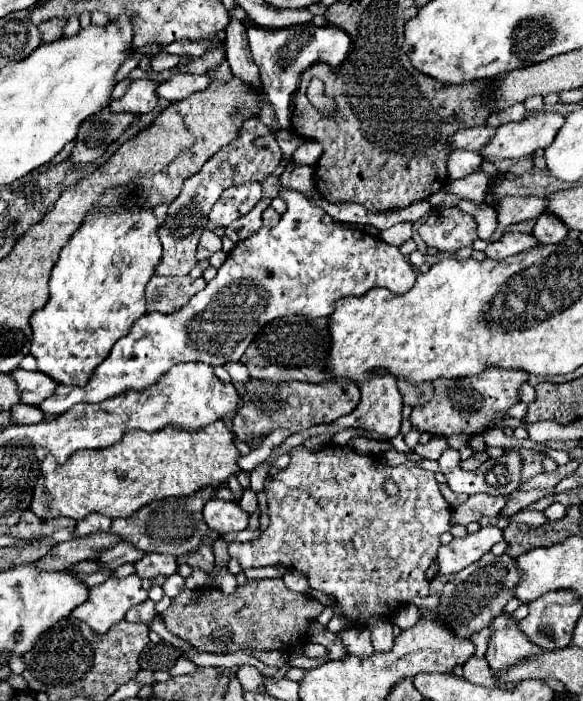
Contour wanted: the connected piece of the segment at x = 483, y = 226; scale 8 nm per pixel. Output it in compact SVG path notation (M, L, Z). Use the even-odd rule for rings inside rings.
M458 200L456 206L476 218L476 222L478 222L478 234L480 234L482 240L490 240L490 238L492 238L496 226L498 226L496 210L494 210L492 206L484 204L482 208L478 208L476 204L472 204L472 202L468 202L468 200Z

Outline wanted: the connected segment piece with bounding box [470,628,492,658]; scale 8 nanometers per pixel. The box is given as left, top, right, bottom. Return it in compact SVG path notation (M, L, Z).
M484 628L482 632L478 632L478 634L474 634L474 636L470 638L470 640L474 642L474 646L476 646L476 656L478 656L478 658L484 658L490 636L492 636L492 630L490 630L490 628Z

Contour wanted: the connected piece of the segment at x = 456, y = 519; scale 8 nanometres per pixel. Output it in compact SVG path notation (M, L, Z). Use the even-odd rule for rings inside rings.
M476 494L470 496L464 506L454 508L452 512L452 522L460 526L468 526L470 522L478 522L480 516L498 516L500 510L506 506L506 496L486 496L486 494Z

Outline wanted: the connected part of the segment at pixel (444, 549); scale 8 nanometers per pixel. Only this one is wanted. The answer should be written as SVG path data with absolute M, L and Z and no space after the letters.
M484 526L480 532L468 534L466 538L454 538L448 546L440 546L438 550L438 572L444 576L460 572L474 564L482 554L490 552L490 548L500 540L502 530L496 526Z

